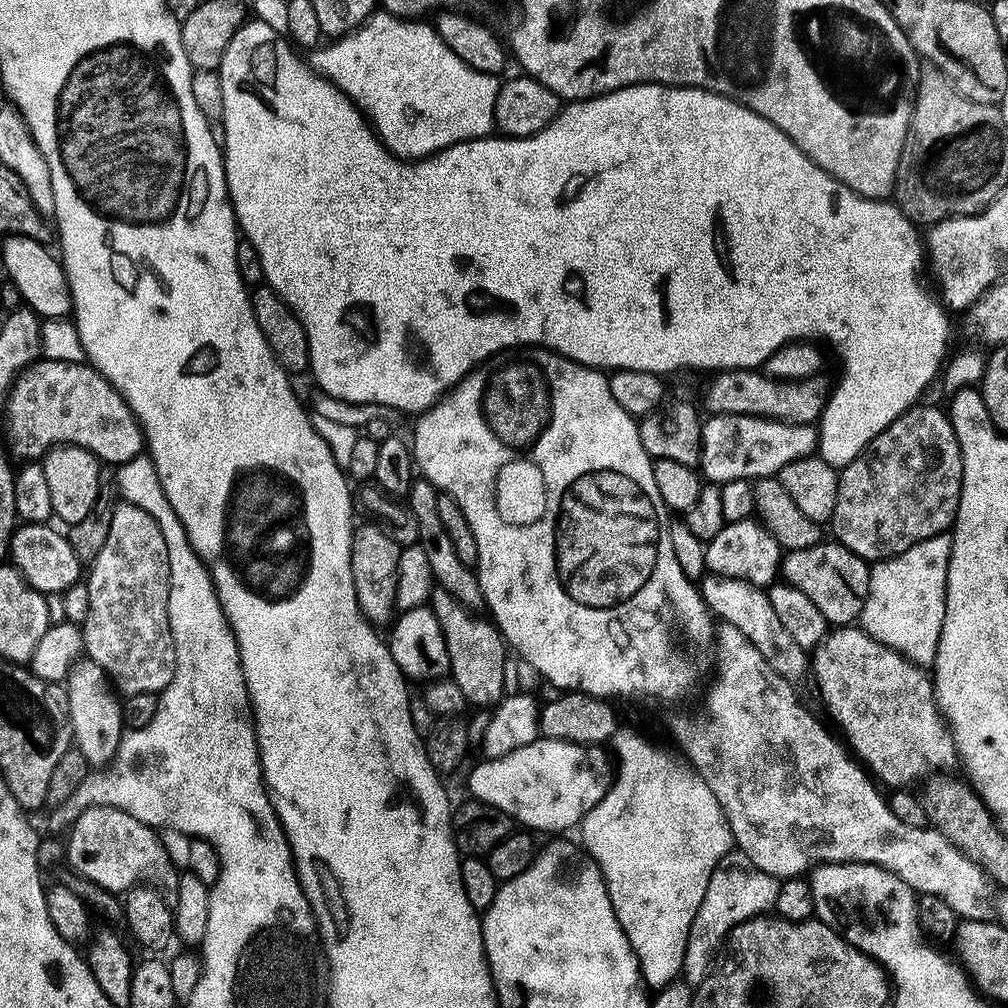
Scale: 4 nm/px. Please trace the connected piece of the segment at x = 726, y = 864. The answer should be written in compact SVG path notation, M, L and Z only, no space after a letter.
M734 850L726 856L711 876L706 897L699 910L699 916L690 928L687 938L686 954L684 955L683 975L690 987L697 988L704 984L712 961L712 954L719 951L728 933L754 917L769 915L777 904L781 881L776 877L758 870L750 858L739 850Z

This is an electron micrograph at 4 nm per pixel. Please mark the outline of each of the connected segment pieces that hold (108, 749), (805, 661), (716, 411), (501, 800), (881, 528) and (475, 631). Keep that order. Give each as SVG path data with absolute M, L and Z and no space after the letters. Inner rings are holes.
M80 658L68 674L66 691L75 747L93 769L103 770L109 767L115 761L120 742L126 735L122 704L119 699L116 701L113 681L93 660Z
M709 575L702 584L702 595L712 611L713 617L725 620L732 628L741 632L747 643L757 648L766 662L770 664L793 686L800 686L804 679L810 676L810 656L798 642L782 626L778 614L768 598L768 592L747 580L724 580L721 576Z
M752 369L750 371L732 371L723 372L715 375L711 380L704 404L709 411L708 414L715 416L757 416L771 420L779 420L785 424L793 426L811 426L815 425L821 416L824 415L825 406L830 395L830 384L824 380L825 377L812 377L809 380L797 382L787 382L773 380L770 376L761 371Z
M541 738L536 740L530 746L522 746L522 750L514 750L514 754L510 754L501 760L485 759L484 764L480 764L472 772L472 777L468 780L468 788L472 791L470 794L472 800L481 800L483 804L494 806L498 810L502 810L502 814L506 814L517 825L525 824L533 833L536 832L568 832L571 828L579 829L584 823L584 819L590 814L590 810L594 810L594 806L598 806L598 802L602 802L602 798L606 798L606 794L612 788L614 783L614 764L612 768L612 760L604 753L603 747L587 748L581 744L567 744L561 740L549 740Z
M912 408L890 426L848 468L840 472L838 506L830 525L835 539L869 562L901 556L914 546L953 531L964 485L964 455L949 413L940 408Z
M436 590L430 601L430 607L436 613L438 622L442 626L442 634L446 638L446 646L450 654L450 676L462 690L469 705L492 710L505 699L504 687L508 684L508 656L509 649L500 634L499 628L491 619L479 620L471 616L463 608L461 601L450 592Z

